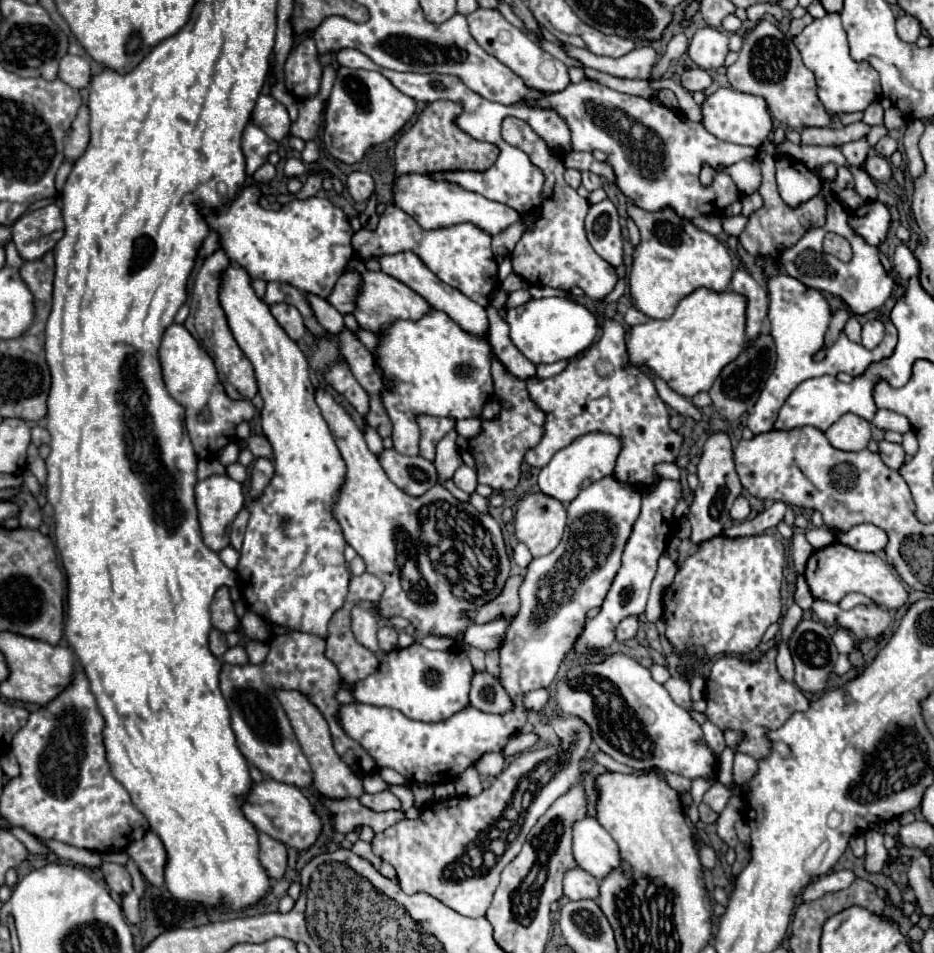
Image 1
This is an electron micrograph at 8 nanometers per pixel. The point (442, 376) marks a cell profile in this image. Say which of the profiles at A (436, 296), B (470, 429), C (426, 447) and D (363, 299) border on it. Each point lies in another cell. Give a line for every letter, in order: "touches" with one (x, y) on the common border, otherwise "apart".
A: touches (457, 323)
B: touches (468, 417)
C: touches (419, 427)
D: touches (404, 319)

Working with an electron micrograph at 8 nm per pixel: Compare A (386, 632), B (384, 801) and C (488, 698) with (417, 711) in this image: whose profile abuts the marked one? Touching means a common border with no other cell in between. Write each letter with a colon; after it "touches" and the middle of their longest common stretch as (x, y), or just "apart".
A: touches (389, 651)
B: apart
C: touches (469, 687)

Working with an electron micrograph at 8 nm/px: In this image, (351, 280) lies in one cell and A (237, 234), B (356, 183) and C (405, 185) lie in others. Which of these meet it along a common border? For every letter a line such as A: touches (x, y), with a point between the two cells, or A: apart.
A: touches (334, 284)
B: apart
C: apart

